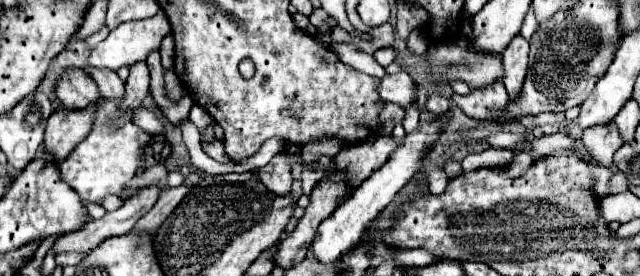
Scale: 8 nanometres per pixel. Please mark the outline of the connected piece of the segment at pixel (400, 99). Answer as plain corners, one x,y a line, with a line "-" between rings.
397,73
397,75
385,75
379,85
379,93
383,99
397,103
401,107
409,107
417,103
417,85
409,73

